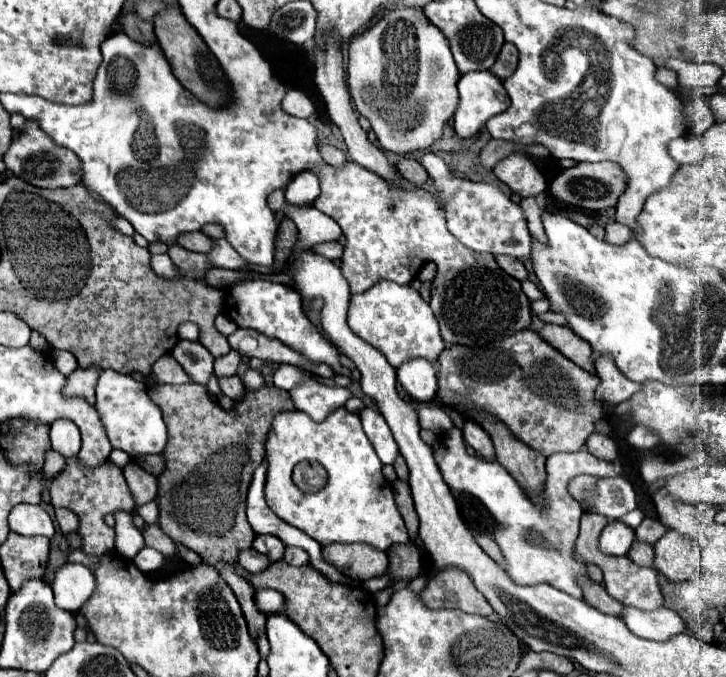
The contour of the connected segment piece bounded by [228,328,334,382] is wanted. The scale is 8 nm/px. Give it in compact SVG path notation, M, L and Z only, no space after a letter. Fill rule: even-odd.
M238 328L234 334L228 336L228 342L234 350L250 359L259 358L276 364L284 362L300 366L302 370L310 370L328 382L334 378L334 372L332 368L328 368L328 364L308 364L308 360L304 360L300 352L286 348L286 344L280 344L280 340L268 340L266 336L260 336L260 332L252 332L250 328Z

